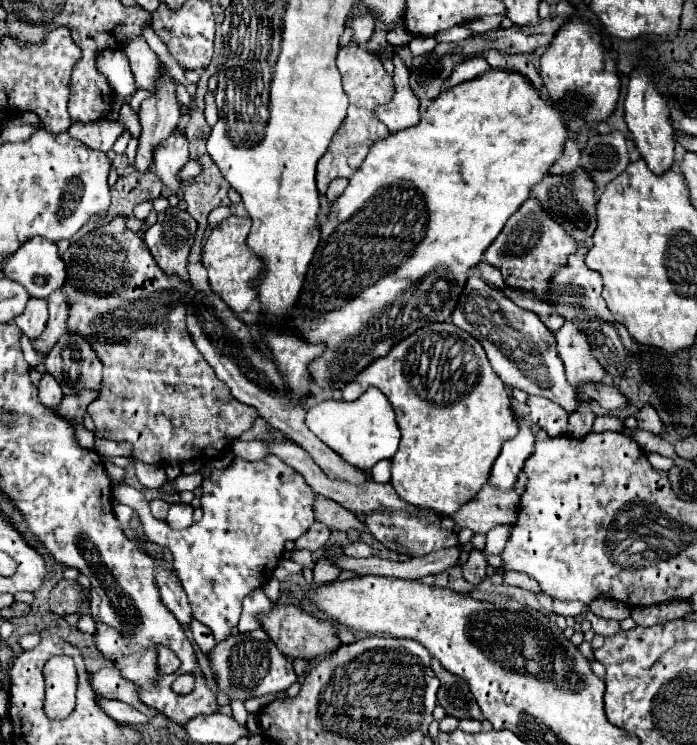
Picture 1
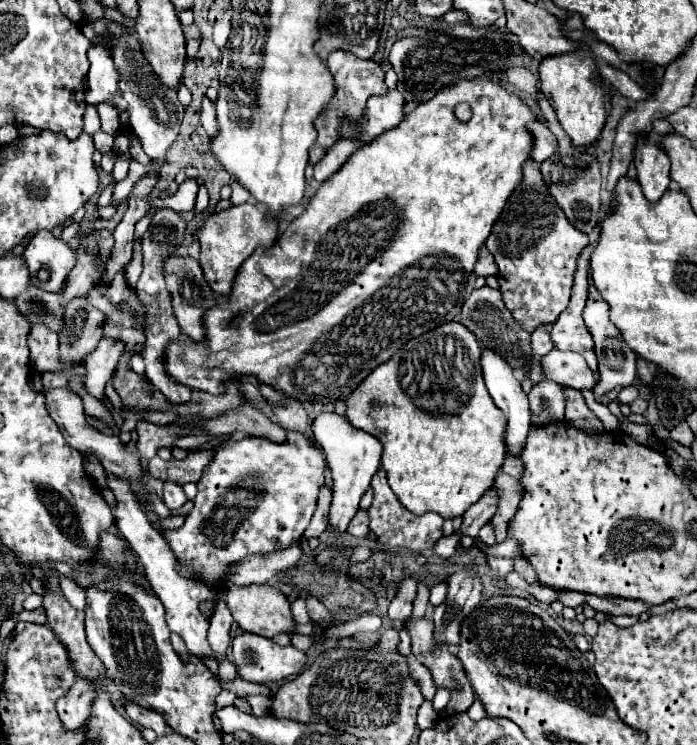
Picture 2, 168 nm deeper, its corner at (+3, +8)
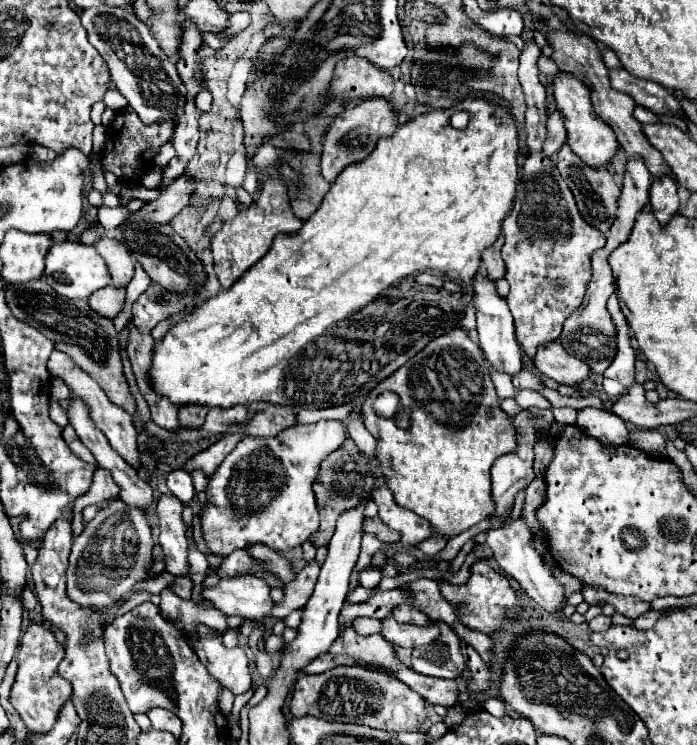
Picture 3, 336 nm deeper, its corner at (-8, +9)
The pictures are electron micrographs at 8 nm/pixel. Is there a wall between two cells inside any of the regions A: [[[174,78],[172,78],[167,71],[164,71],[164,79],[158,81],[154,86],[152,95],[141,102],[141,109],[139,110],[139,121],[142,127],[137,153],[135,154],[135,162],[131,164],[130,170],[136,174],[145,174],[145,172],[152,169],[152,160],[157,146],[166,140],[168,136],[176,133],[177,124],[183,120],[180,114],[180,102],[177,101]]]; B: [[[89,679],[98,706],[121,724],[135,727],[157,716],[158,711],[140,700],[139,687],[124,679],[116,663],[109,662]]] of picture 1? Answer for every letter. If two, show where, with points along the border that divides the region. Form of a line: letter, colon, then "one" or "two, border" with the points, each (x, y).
A: one
B: two, border (95, 696), (99, 694), (105, 698), (118, 699), (129, 703), (150, 718)

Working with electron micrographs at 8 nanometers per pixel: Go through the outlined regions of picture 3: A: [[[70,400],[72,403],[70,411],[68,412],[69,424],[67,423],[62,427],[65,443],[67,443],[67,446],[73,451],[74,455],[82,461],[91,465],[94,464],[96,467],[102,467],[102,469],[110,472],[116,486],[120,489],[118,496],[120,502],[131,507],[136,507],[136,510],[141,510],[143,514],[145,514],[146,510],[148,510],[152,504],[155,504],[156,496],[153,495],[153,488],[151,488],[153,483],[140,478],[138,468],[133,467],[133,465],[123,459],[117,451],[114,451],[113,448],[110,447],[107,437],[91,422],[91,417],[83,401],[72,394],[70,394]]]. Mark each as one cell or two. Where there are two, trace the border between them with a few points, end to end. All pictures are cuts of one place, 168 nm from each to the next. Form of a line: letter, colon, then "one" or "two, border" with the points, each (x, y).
A: two, border (69, 422), (78, 438), (92, 454), (98, 466)

